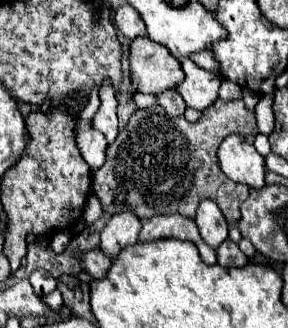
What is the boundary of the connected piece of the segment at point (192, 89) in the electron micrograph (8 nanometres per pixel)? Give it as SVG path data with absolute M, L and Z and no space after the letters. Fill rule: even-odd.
M183 58L181 66L185 72L185 80L175 90L181 94L189 108L205 110L217 98L221 76L195 66L195 62L191 62L189 58Z

